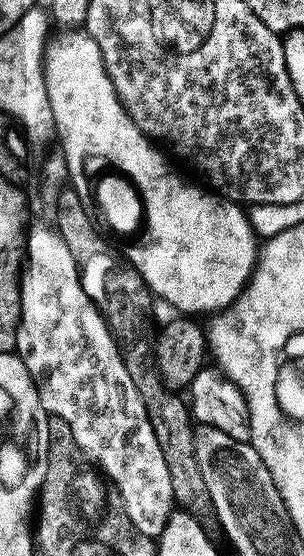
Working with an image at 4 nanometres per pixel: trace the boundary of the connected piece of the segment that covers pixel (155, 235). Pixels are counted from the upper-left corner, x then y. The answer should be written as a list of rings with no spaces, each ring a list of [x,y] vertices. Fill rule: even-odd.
[[[70,33],[56,48],[49,50],[44,65],[44,84],[50,97],[50,109],[54,113],[59,150],[68,166],[70,185],[81,199],[85,195],[84,175],[80,175],[80,167],[88,155],[96,155],[118,165],[121,175],[129,174],[143,187],[140,195],[147,202],[148,226],[144,243],[132,247],[126,256],[127,262],[136,268],[146,281],[149,292],[157,300],[165,299],[180,313],[196,313],[192,311],[212,311],[220,313],[232,307],[244,294],[258,264],[258,236],[251,225],[245,208],[239,203],[222,201],[219,194],[195,187],[187,183],[178,172],[172,171],[170,164],[158,148],[152,147],[153,140],[143,135],[134,125],[128,110],[120,98],[116,96],[114,85],[104,68],[102,53],[98,45],[86,33]]]

